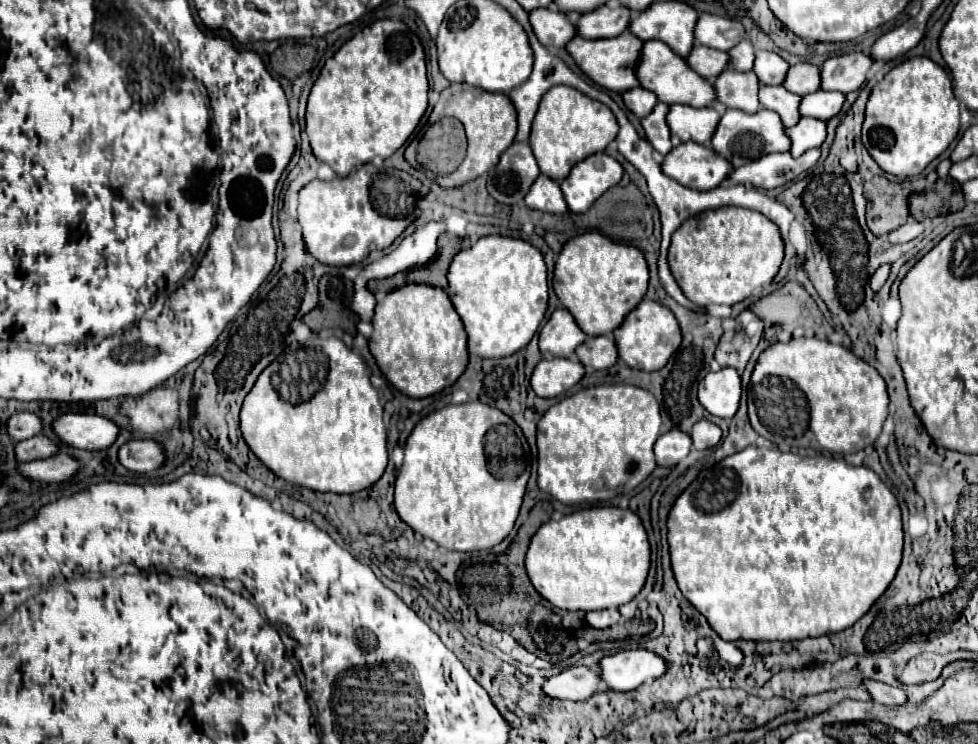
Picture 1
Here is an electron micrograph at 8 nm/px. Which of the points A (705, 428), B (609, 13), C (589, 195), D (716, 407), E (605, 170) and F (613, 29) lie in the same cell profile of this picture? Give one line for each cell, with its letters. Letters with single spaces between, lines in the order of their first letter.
A
B F
C E
D

